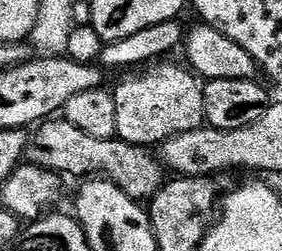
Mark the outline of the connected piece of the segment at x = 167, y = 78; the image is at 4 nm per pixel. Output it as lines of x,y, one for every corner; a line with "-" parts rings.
160,60
139,72
132,72
121,77
124,79
114,86
114,105
117,106
115,114
118,116
116,137
135,146
159,148
166,140
170,140
174,136
182,136
182,132
194,132
205,125
205,83
191,69
181,66
175,66
172,60

